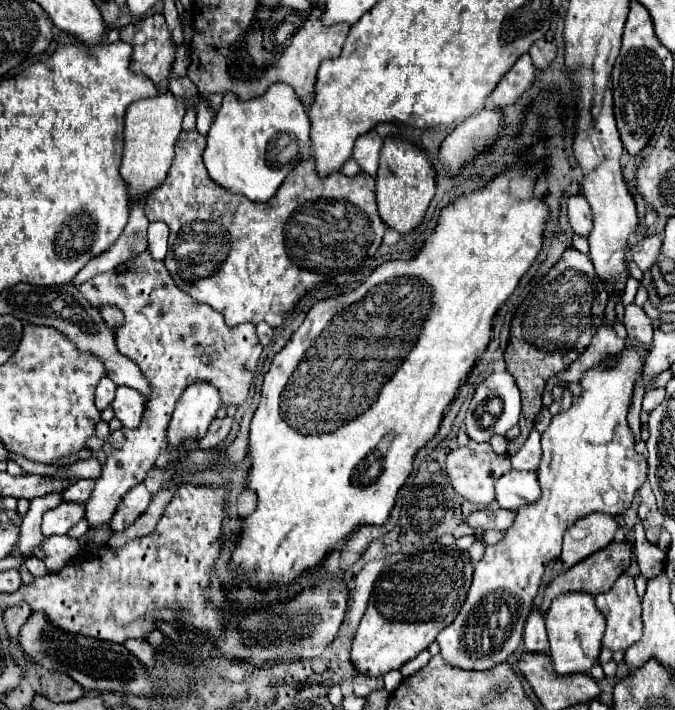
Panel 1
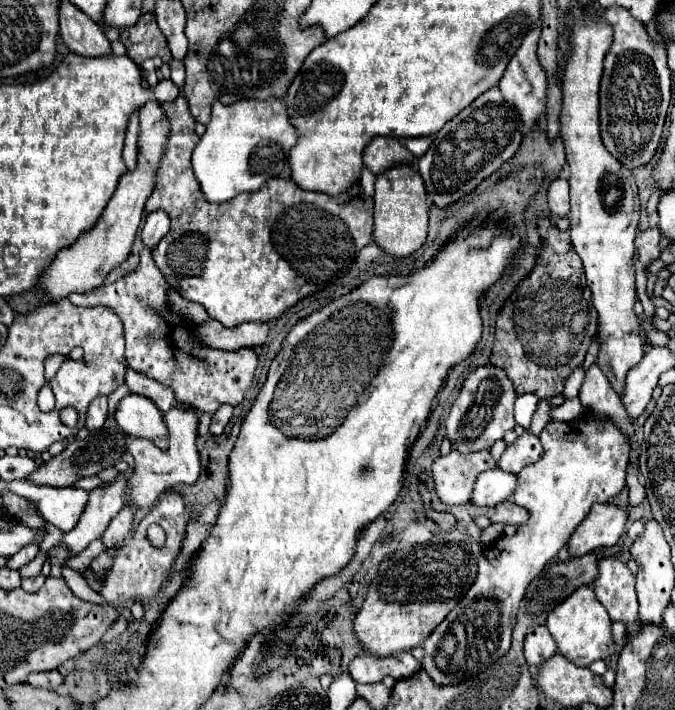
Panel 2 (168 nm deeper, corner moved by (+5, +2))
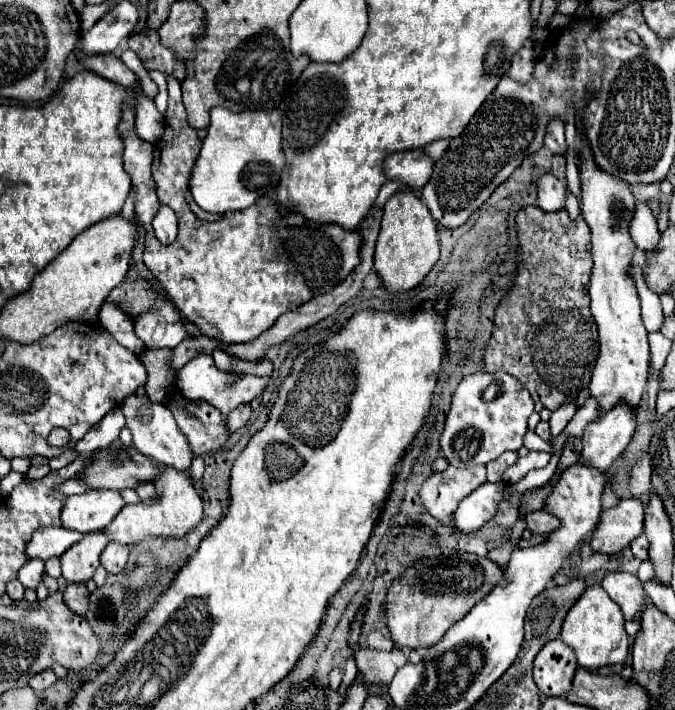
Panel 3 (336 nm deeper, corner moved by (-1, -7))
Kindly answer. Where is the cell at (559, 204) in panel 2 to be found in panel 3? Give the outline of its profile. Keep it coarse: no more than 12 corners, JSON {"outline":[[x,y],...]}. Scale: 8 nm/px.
{"outline":[[538,178],[538,206],[544,212],[564,208],[566,178]]}

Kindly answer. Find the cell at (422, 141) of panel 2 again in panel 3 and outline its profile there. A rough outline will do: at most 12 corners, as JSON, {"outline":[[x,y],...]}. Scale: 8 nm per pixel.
{"outline":[[436,140],[424,148],[434,162],[446,152],[448,140]]}

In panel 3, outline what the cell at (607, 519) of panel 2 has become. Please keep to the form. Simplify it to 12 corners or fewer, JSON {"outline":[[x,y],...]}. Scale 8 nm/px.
{"outline":[[620,500],[602,512],[592,552],[618,554],[642,534],[644,504]]}

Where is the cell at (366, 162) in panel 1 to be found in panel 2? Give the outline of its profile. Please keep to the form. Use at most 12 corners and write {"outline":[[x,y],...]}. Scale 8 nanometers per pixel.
{"outline":[[374,137],[364,165],[384,173],[394,165],[414,167],[414,155],[394,137]]}

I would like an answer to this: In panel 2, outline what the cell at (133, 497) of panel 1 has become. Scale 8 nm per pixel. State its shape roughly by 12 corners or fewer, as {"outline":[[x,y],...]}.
{"outline":[[124,507],[102,535],[106,549],[124,545],[132,531],[132,509]]}

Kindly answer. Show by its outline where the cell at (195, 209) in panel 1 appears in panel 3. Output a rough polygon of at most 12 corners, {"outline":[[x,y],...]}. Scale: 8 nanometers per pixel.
{"outline":[[180,82],[158,166],[178,238],[144,264],[202,334],[248,342],[332,292],[362,234],[264,196],[200,220]]}

